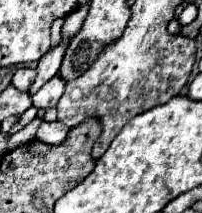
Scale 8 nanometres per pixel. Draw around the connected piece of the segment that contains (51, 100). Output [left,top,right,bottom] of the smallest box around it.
[32,75,64,109]

